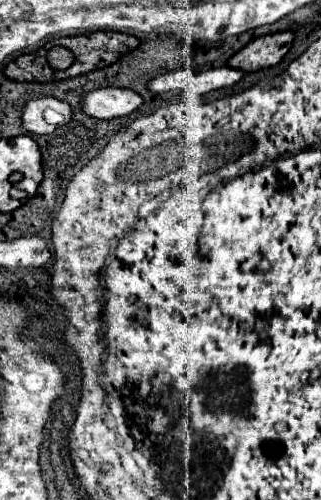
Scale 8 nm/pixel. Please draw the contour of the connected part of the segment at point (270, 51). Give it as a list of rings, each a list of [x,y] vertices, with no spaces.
[[[279,31],[253,39],[251,43],[247,43],[247,47],[243,47],[229,59],[229,65],[247,73],[277,65],[289,51],[293,37],[293,31]]]

